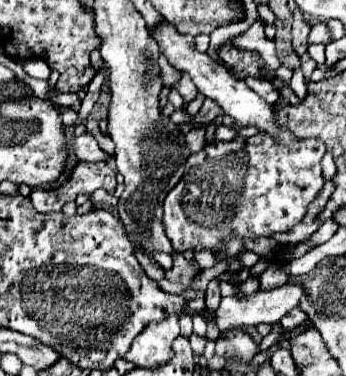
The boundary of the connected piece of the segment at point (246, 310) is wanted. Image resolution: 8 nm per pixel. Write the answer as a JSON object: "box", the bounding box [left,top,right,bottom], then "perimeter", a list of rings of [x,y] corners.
{"box":[213,284,303,332],"perimeter":[[[283,284],[281,288],[275,288],[271,292],[257,290],[245,298],[227,296],[221,298],[221,304],[213,316],[219,332],[243,326],[249,328],[261,322],[277,324],[289,310],[299,304],[299,298],[303,294],[303,288],[295,284]]]}

